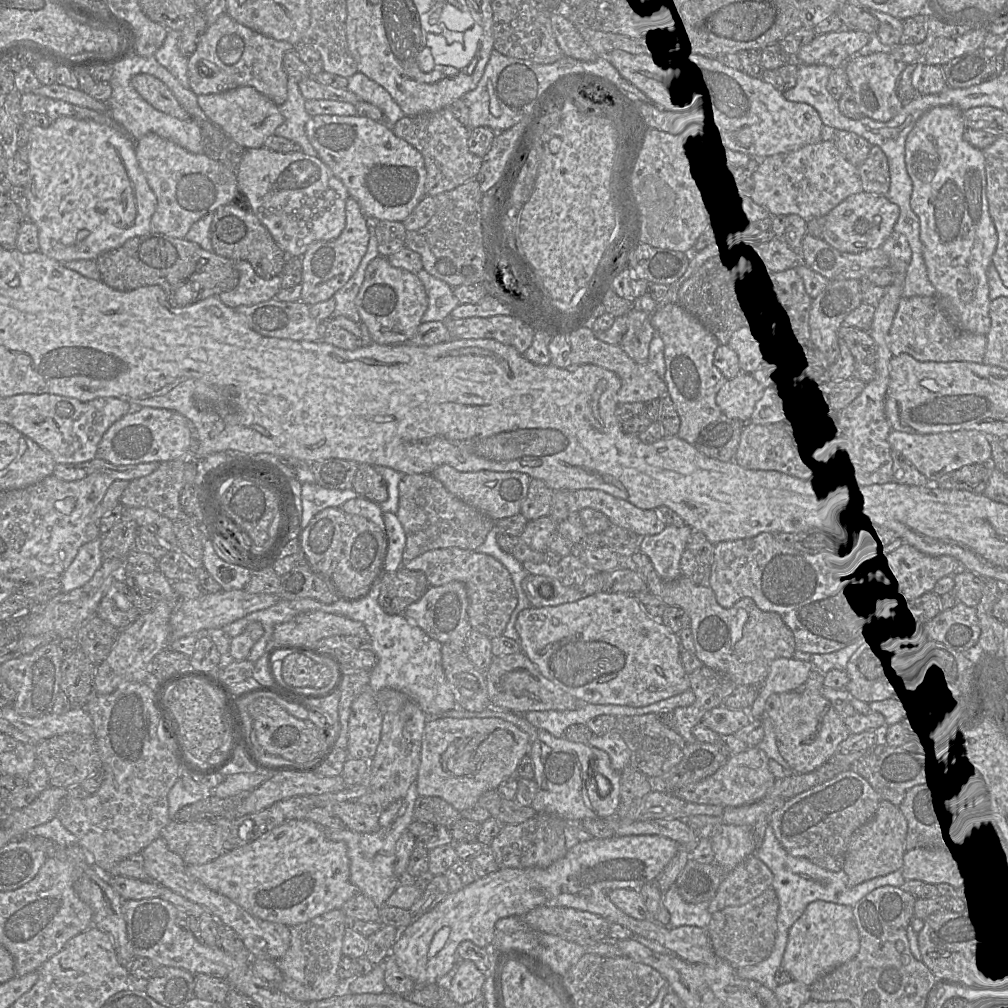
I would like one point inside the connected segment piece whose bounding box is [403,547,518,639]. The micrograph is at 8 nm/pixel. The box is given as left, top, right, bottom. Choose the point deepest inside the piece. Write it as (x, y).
(492, 597)

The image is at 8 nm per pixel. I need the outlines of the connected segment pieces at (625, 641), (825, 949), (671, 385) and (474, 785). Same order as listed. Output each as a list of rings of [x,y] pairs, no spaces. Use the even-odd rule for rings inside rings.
[[[597,592],[580,600],[558,606],[530,607],[522,610],[515,622],[519,635],[521,651],[538,667],[540,673],[559,688],[569,693],[581,702],[591,704],[613,704],[632,707],[644,707],[661,700],[668,699],[690,689],[690,681],[685,672],[680,656],[680,641],[678,634],[664,626],[659,619],[651,617],[640,605],[633,594]]]
[[[816,900],[806,907],[789,929],[781,967],[793,980],[810,986],[824,974],[855,957],[859,948],[860,937],[853,907]]]
[[[678,303],[667,304],[651,313],[651,324],[664,342],[664,380],[681,421],[677,436],[694,445],[701,430],[722,415],[715,398],[727,379],[713,363],[720,342]]]
[[[429,717],[422,737],[420,765],[416,779],[418,795],[440,797],[460,812],[470,811],[484,793],[496,791],[504,779],[516,774],[521,760],[528,751],[528,734],[501,718]]]

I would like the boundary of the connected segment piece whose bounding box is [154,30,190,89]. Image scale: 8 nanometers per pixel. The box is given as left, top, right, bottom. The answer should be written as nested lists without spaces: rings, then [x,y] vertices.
[[[168,30],[162,46],[155,52],[154,57],[165,67],[183,87],[190,89],[188,76],[188,59],[181,54],[178,40],[181,32]]]

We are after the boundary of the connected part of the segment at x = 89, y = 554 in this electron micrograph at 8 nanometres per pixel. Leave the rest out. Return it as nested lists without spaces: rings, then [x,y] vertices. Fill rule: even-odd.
[[[97,537],[79,548],[72,563],[60,576],[62,592],[79,588],[92,578],[104,561],[100,544],[101,538]]]

